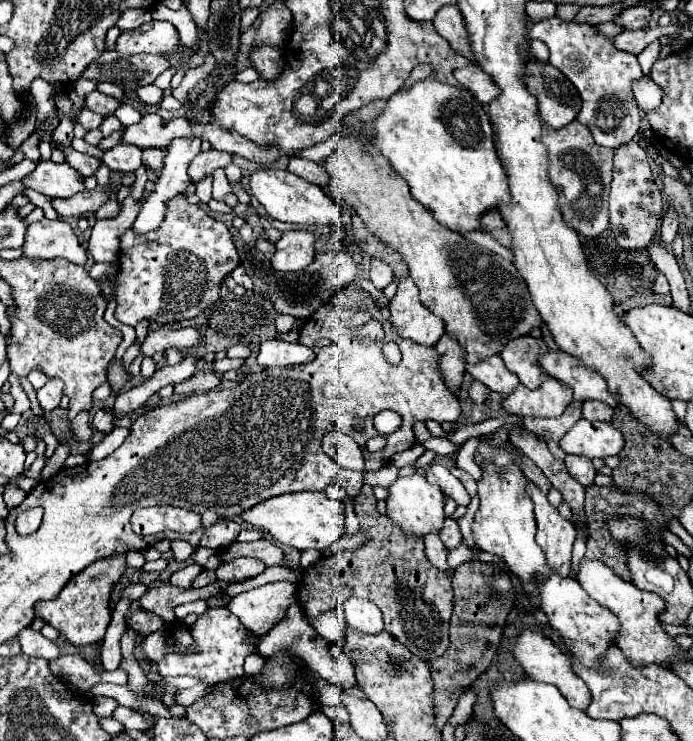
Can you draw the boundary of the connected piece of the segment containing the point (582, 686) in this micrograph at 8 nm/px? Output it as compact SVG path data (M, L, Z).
M524 629L520 633L520 637L516 639L514 647L512 647L512 655L522 663L526 675L534 681L540 681L540 683L552 683L554 687L558 687L558 691L568 699L568 703L574 707L574 709L580 709L580 711L586 711L588 705L590 705L590 689L586 687L586 683L572 671L572 661L568 655L564 655L560 651L560 647L554 645L552 639L548 639L546 635L542 633L536 633L536 631L530 631L530 629Z

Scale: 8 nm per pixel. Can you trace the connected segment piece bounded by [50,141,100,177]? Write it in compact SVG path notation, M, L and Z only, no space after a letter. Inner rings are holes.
M50 141L50 145L56 147L58 151L62 151L66 163L72 165L76 171L80 171L82 175L86 175L86 177L88 177L88 175L92 175L92 177L96 175L96 169L100 167L100 161L98 161L96 157L78 153L78 151L74 151L70 145L62 145L62 143L56 143L56 141Z

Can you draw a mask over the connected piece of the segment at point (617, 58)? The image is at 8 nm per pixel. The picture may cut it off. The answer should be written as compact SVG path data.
M554 17L534 23L530 29L530 39L540 39L548 45L550 63L560 69L578 89L582 109L576 115L576 121L590 129L594 141L610 149L632 141L640 127L640 111L632 93L632 81L638 81L642 77L636 55L618 51L612 45L612 37L600 35L596 25L562 21Z

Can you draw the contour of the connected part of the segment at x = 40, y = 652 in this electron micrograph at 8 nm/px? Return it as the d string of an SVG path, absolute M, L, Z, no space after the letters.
M26 629L18 635L18 641L22 645L22 653L26 655L34 655L34 657L44 657L48 661L60 657L60 649L56 643L48 641L40 631L34 631L34 629Z

